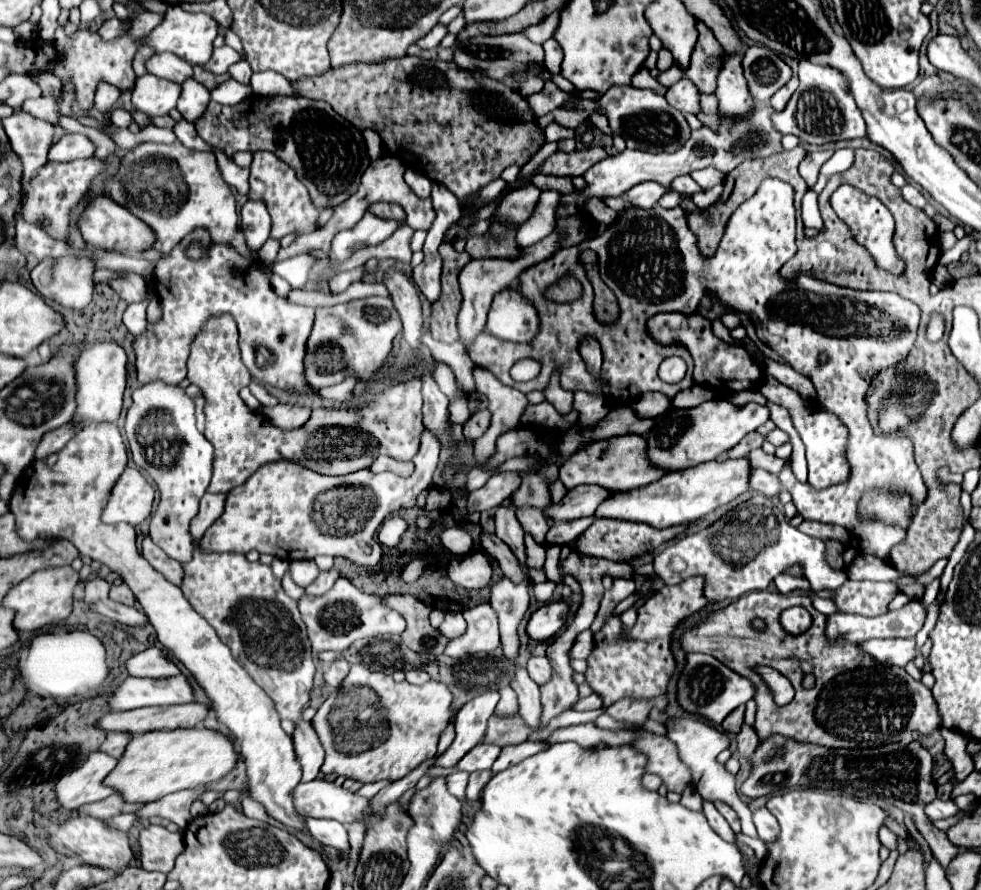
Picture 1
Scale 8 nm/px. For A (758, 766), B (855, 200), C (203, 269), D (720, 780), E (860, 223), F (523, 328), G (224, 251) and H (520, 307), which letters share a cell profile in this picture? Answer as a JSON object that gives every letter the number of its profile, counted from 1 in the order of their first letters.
{"A":1,"B":2,"C":3,"D":4,"E":2,"F":5,"G":3,"H":5}

